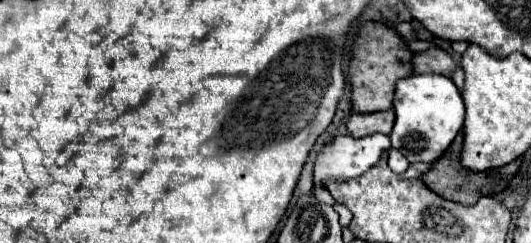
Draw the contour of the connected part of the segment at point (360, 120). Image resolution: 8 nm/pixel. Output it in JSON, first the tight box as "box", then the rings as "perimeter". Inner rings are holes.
{"box":[347,109,395,137],"perimeter":[[[387,109],[387,111],[379,111],[379,113],[353,113],[347,121],[347,129],[351,137],[367,137],[373,133],[385,133],[389,135],[391,129],[395,125],[395,111]]]}

